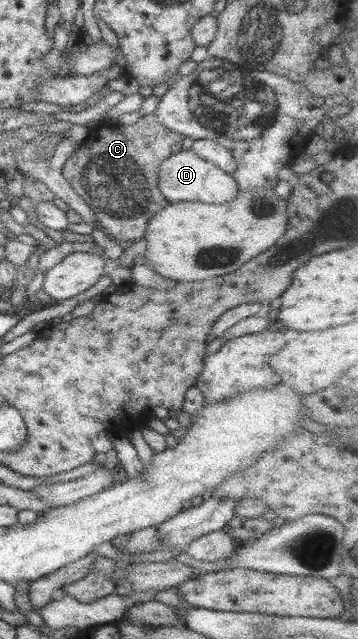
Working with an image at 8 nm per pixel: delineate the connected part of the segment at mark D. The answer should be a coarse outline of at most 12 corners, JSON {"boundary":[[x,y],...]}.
{"boundary":[[192,149],[161,162],[158,188],[171,204],[237,197],[232,174]]}

